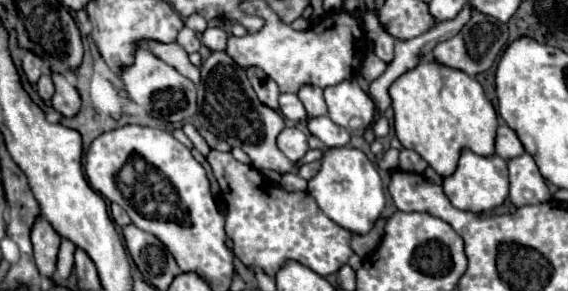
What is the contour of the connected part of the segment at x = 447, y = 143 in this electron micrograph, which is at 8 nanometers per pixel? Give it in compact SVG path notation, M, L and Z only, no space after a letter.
M426 61L398 77L390 87L390 97L394 107L394 129L402 147L416 151L438 175L450 177L454 173L462 149L470 149L482 157L494 155L498 117L482 85L474 77Z

